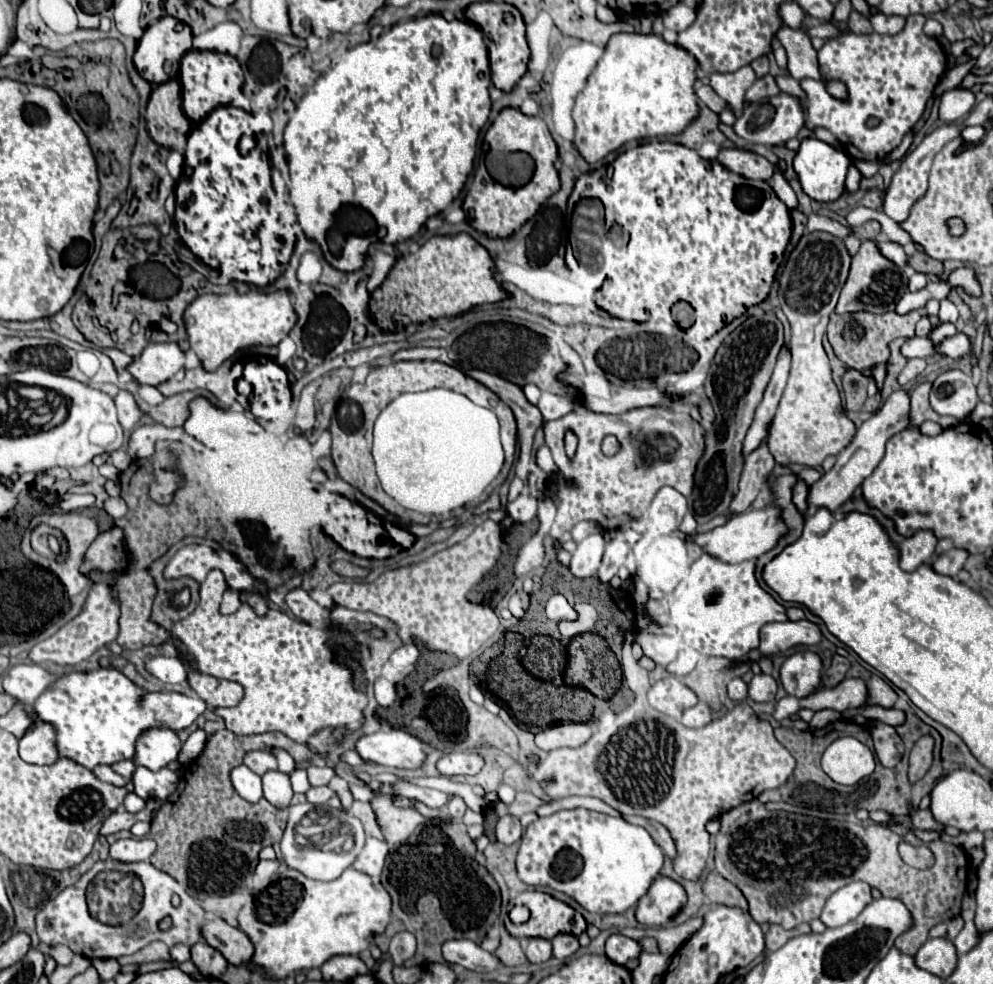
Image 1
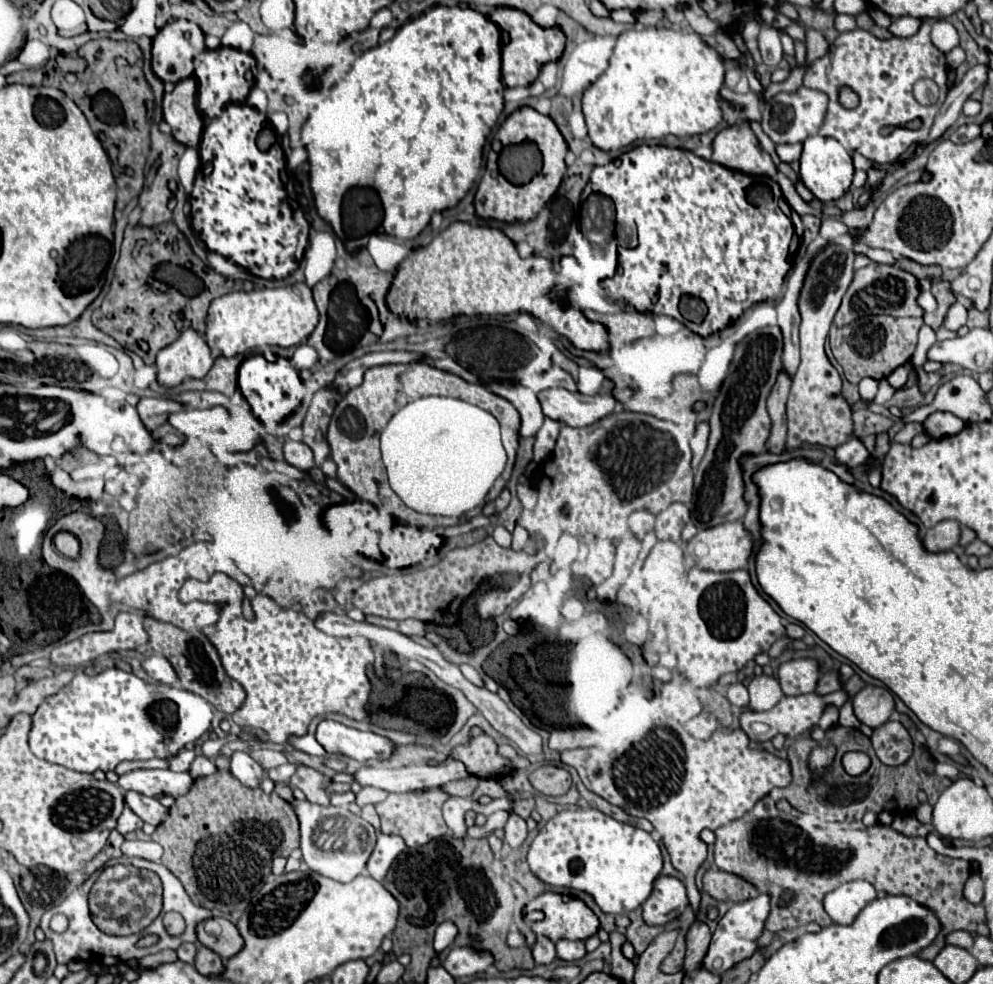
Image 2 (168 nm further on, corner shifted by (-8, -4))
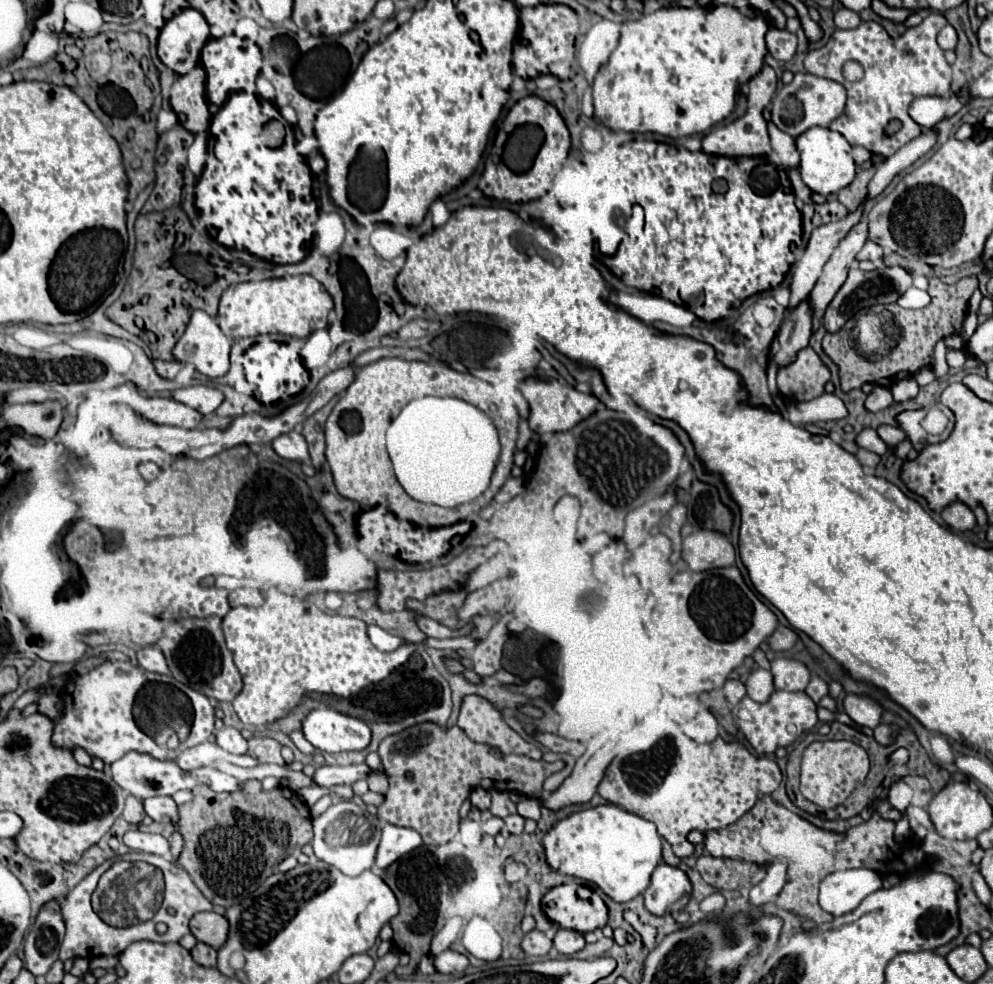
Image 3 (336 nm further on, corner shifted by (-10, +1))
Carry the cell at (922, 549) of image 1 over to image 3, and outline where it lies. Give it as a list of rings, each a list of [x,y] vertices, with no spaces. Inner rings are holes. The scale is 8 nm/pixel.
[[[950,504],[940,516],[950,526],[950,530],[954,530],[958,534],[972,530],[974,524],[976,524],[972,510],[968,506],[964,506],[964,504]]]

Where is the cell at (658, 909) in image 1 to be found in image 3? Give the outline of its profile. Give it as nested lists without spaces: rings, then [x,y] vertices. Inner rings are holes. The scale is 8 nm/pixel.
[[[660,862],[652,872],[652,882],[644,892],[644,904],[650,914],[664,916],[674,906],[682,908],[688,900],[692,884],[688,876],[674,866]]]

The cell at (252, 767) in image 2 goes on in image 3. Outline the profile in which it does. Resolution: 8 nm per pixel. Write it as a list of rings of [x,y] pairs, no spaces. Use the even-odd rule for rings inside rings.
[[[222,728],[216,732],[216,742],[230,754],[246,754],[248,752],[248,742],[242,738],[240,730],[236,728]]]

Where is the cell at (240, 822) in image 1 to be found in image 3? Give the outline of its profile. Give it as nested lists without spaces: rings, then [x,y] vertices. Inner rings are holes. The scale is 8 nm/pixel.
[[[258,780],[242,782],[240,790],[236,792],[214,792],[208,786],[196,786],[194,800],[178,806],[178,824],[150,824],[150,832],[162,834],[170,838],[172,832],[180,832],[184,838],[184,848],[178,858],[178,866],[182,866],[190,878],[194,880],[196,888],[212,902],[224,908],[240,904],[248,898],[274,870],[276,866],[292,854],[298,846],[304,846],[312,840],[312,826],[310,826],[310,812],[308,806],[298,798],[296,792],[288,788],[274,788],[270,792],[262,790]]]

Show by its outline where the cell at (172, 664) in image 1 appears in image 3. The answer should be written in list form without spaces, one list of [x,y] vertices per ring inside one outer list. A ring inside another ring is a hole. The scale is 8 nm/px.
[[[158,646],[140,648],[140,650],[138,650],[138,664],[140,664],[144,670],[158,672],[158,674],[168,674],[166,658],[164,658],[164,654],[160,652]]]

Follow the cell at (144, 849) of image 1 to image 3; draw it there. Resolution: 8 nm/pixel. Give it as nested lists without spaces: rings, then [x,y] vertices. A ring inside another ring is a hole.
[[[130,830],[124,834],[124,844],[138,852],[150,852],[164,856],[170,850],[170,842],[160,834],[144,834],[138,830]]]

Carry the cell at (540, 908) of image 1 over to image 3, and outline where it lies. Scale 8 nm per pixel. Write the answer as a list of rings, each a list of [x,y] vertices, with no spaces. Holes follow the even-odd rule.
[[[560,884],[544,898],[544,914],[560,928],[576,932],[592,932],[602,928],[608,918],[608,908],[598,894],[578,898],[576,884]]]

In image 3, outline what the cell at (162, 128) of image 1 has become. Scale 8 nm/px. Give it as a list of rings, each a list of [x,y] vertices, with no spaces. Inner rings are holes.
[[[200,74],[198,82],[192,82],[192,78],[188,82],[186,76],[178,78],[170,94],[170,104],[174,112],[180,116],[180,124],[192,134],[206,132],[210,126],[212,114],[206,114],[202,92],[204,92],[204,76]]]

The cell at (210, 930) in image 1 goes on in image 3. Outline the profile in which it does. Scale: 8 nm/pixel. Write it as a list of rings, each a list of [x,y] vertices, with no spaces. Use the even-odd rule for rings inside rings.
[[[198,912],[190,920],[190,930],[196,936],[196,940],[218,950],[226,944],[230,928],[228,928],[226,916],[216,912]]]

